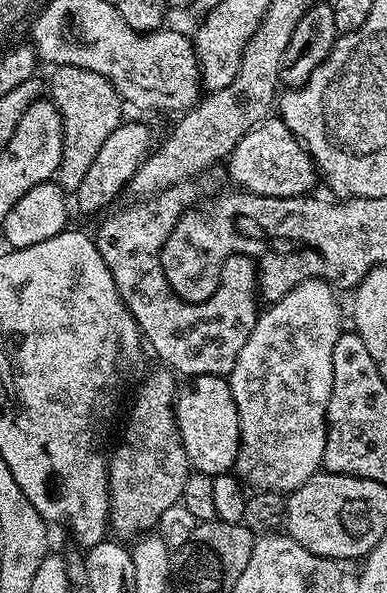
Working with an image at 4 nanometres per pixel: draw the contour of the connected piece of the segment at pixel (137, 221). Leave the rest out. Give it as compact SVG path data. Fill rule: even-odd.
M184 181L167 187L153 197L134 200L132 202L134 205L125 205L122 209L114 208L108 214L110 217L98 227L97 233L95 232L95 240L99 255L103 255L103 263L107 263L107 271L111 271L111 279L115 279L115 287L123 303L131 311L148 348L150 350L153 348L157 352L157 357L161 360L158 362L162 366L171 367L174 374L185 379L199 375L228 378L239 359L239 351L243 351L243 343L247 343L259 316L257 262L251 257L244 257L238 253L228 257L221 268L219 287L206 301L185 301L165 282L161 270L161 248L163 243L167 243L167 235L171 235L175 223L179 223L181 216L190 212L198 204L195 186L193 181Z

